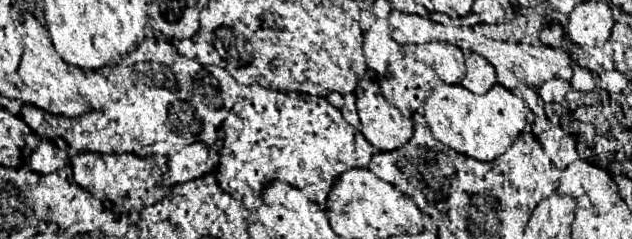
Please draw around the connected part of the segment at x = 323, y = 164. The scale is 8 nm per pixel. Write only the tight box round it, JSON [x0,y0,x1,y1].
[219,83,377,205]

